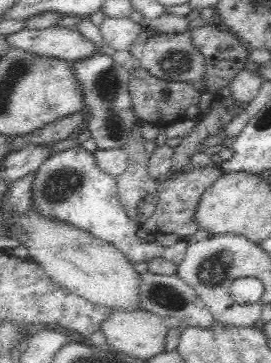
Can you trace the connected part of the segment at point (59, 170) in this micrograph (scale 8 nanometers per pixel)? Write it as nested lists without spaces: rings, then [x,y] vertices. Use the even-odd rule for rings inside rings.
[[[78,145],[46,157],[34,171],[30,187],[30,210],[41,218],[66,223],[90,233],[118,249],[133,265],[161,256],[179,265],[184,260],[185,239],[171,247],[161,247],[135,236],[139,223],[131,222],[118,200],[117,176],[109,175],[96,166],[92,153]]]

